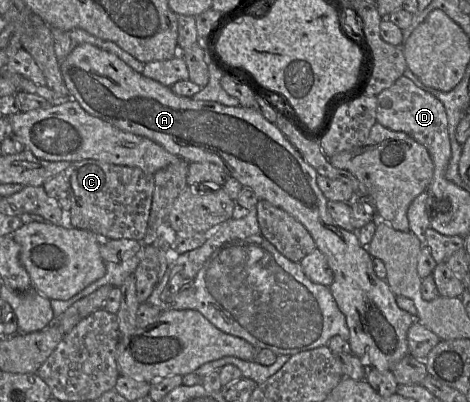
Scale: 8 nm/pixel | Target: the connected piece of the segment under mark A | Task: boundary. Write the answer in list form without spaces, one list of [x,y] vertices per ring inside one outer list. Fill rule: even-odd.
[[[88,43],[77,45],[60,61],[59,67],[70,98],[77,101],[88,114],[122,131],[148,138],[187,162],[219,165],[244,187],[252,189],[258,199],[283,209],[302,223],[312,236],[316,248],[327,258],[333,272],[333,282],[329,288],[338,308],[345,315],[351,353],[366,362],[365,365],[380,371],[391,371],[396,362],[409,354],[407,332],[415,317],[397,306],[397,296],[388,283],[376,275],[373,257],[360,244],[357,232],[347,231],[334,222],[327,210],[328,199],[317,185],[317,171],[302,158],[275,124],[252,108],[229,107],[218,102],[180,97],[170,87],[136,72],[115,54]]]

